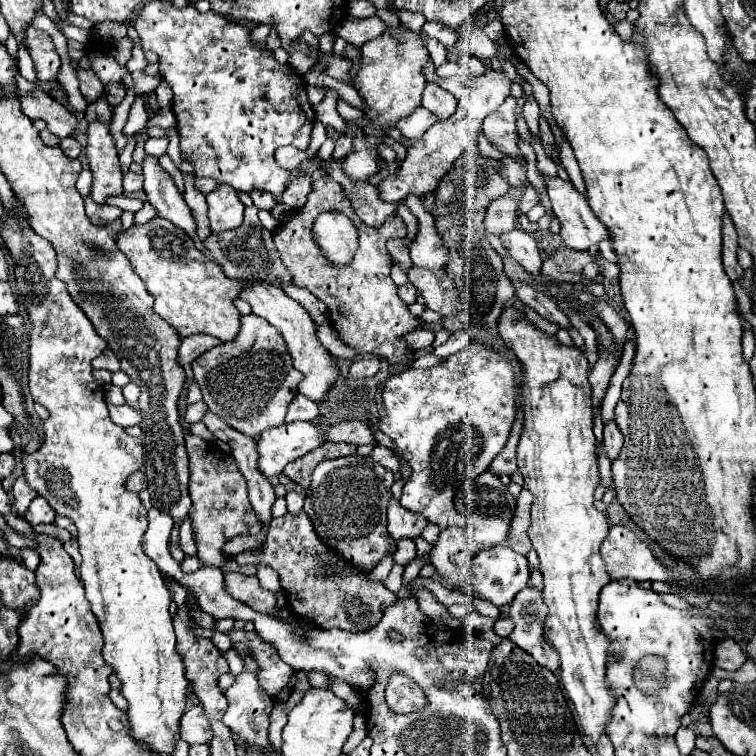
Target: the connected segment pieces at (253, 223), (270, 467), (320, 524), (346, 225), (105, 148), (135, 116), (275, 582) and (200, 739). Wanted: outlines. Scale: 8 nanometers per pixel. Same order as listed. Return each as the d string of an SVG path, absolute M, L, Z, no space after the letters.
M254 205L246 207L244 223L238 229L232 229L226 233L210 233L204 239L204 247L214 257L214 261L224 269L226 277L230 277L230 279L238 279L238 281L246 281L246 283L266 281L266 283L274 283L278 287L292 285L292 275L286 271L286 267L280 261L280 255L272 241L272 233L260 225L256 213L258 213L258 207L254 207Z
M308 421L268 428L258 439L258 471L266 479L276 477L288 463L304 457L322 443L322 433Z
M350 455L344 459L330 459L322 461L316 465L312 473L312 485L306 491L306 501L304 501L304 513L310 517L312 527L320 541L338 553L348 565L362 573L370 573L386 555L392 555L396 551L396 541L390 539L388 529L386 529L386 507L392 497L390 489L384 487L384 473L386 469L376 463L372 457L360 457L360 455Z
M338 211L320 213L314 221L312 237L322 249L322 255L334 267L348 265L358 249L358 231L354 223L350 223L350 219Z
M92 121L86 127L86 157L94 175L92 199L100 205L106 203L110 195L122 195L122 169L118 161L118 149L110 135L110 125L102 121Z
M136 97L136 101L134 101L134 105L132 105L132 109L130 109L128 121L126 121L124 129L122 129L124 137L136 135L140 129L144 129L146 121L148 121L148 113L146 113L146 109L144 109L144 101L142 101L140 97Z
M256 565L258 573L256 577L260 579L260 585L268 591L278 591L280 589L280 579L278 579L278 573L266 565Z
M194 705L194 707L190 707L184 713L184 723L182 723L180 735L182 735L182 739L188 745L194 745L194 743L210 743L210 737L212 737L210 721L206 719L204 709L200 705Z

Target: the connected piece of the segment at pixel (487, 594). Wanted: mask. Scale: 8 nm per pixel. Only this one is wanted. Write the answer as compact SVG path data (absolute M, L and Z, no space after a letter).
M500 545L500 547L492 547L488 551L478 553L468 579L464 579L464 585L472 585L480 597L494 603L496 607L502 607L512 603L514 595L528 585L528 579L530 579L530 571L528 571L526 557Z

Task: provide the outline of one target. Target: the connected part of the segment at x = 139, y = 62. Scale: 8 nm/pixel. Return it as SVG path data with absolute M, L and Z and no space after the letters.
M130 26L127 30L127 36L133 40L132 56L126 64L126 68L130 73L143 70L147 65L145 54L141 46L140 38L137 31L133 26Z

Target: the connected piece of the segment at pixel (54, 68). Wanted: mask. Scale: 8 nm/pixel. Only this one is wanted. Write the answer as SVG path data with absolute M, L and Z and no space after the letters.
M30 27L26 31L26 45L28 45L28 53L34 61L38 81L42 81L42 83L56 81L58 71L60 71L60 55L56 53L56 47L54 47L50 35L46 31Z

